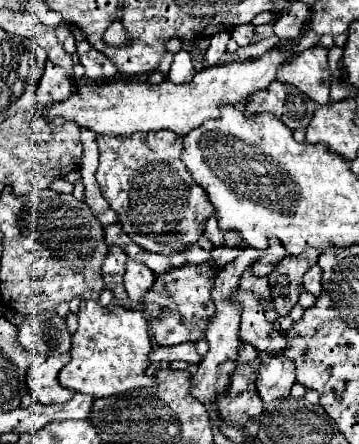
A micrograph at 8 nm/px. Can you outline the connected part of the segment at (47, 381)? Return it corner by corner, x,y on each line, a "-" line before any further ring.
68,354
50,356
42,366
27,370
26,385
35,400
42,404
56,404
56,402
68,402
74,396
74,392
62,388
58,382
58,372
66,362
70,362

